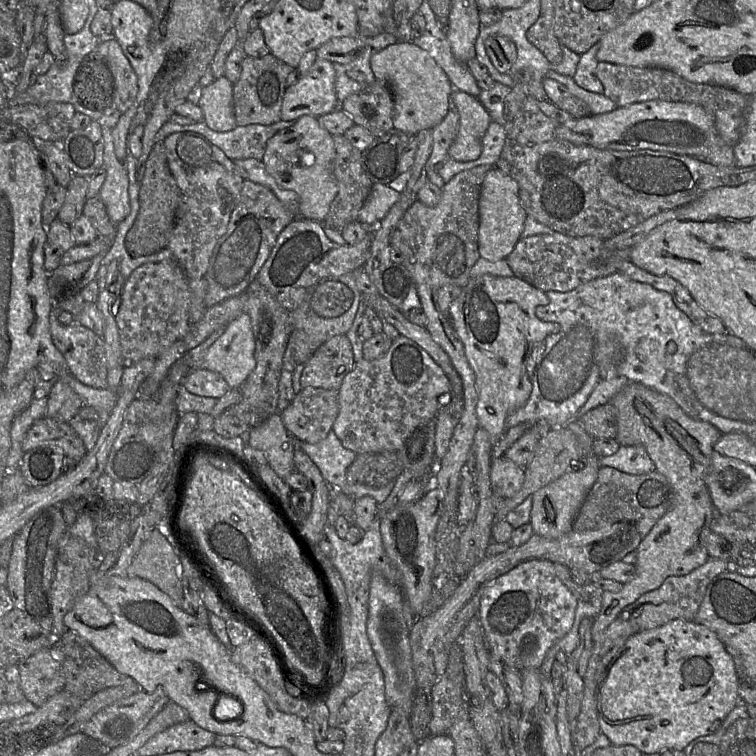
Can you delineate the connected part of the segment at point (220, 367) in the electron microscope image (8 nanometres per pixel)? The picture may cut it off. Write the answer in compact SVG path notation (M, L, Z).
M241 313L208 349L202 368L219 373L230 389L239 388L256 366L251 320Z

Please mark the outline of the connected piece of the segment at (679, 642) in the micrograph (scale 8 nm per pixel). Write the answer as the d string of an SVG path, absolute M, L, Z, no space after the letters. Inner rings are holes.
M672 620L631 635L612 659L597 693L600 730L612 745L631 745L642 754L684 751L697 737L720 728L739 702L739 683L734 660L712 630L694 620Z

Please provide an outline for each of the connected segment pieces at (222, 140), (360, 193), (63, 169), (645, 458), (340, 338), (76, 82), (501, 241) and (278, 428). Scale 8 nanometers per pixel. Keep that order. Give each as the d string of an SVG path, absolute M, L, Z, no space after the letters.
M168 120L157 132L155 143L163 142L165 138L176 132L192 131L203 135L231 160L247 158L262 160L267 141L278 131L293 125L295 122L296 120L280 120L270 125L238 125L231 131L217 132L209 128L204 121L182 126Z
M333 135L335 159L333 174L336 178L338 191L331 202L329 212L324 221L324 228L341 231L347 224L357 221L359 211L363 207L373 183L365 174L361 164L361 151L355 148L343 135Z
M31 137L40 157L45 161L48 170L51 171L57 184L67 188L72 172L67 163L66 155L62 149L62 143L53 143Z
M620 445L616 453L598 457L598 460L601 467L612 467L631 475L642 475L656 470L646 449L639 445Z
M336 335L319 347L305 363L301 387L338 391L354 366L351 342L346 335Z
M116 40L100 42L80 63L73 80L73 96L85 109L103 113L107 109L116 109L124 114L135 102L138 94L138 80L130 62Z
M497 167L490 169L484 177L479 196L480 256L491 262L506 259L521 239L526 217L527 213L519 199L518 183Z
M275 413L262 424L251 428L245 436L245 443L264 452L268 464L280 478L285 479L295 470L293 457L295 437L285 428L280 414Z

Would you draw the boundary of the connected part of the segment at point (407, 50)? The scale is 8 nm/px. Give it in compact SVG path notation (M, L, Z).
M397 41L374 53L370 66L376 80L386 81L393 93L393 128L417 135L419 131L432 129L443 120L448 112L453 86L426 50L411 41Z

